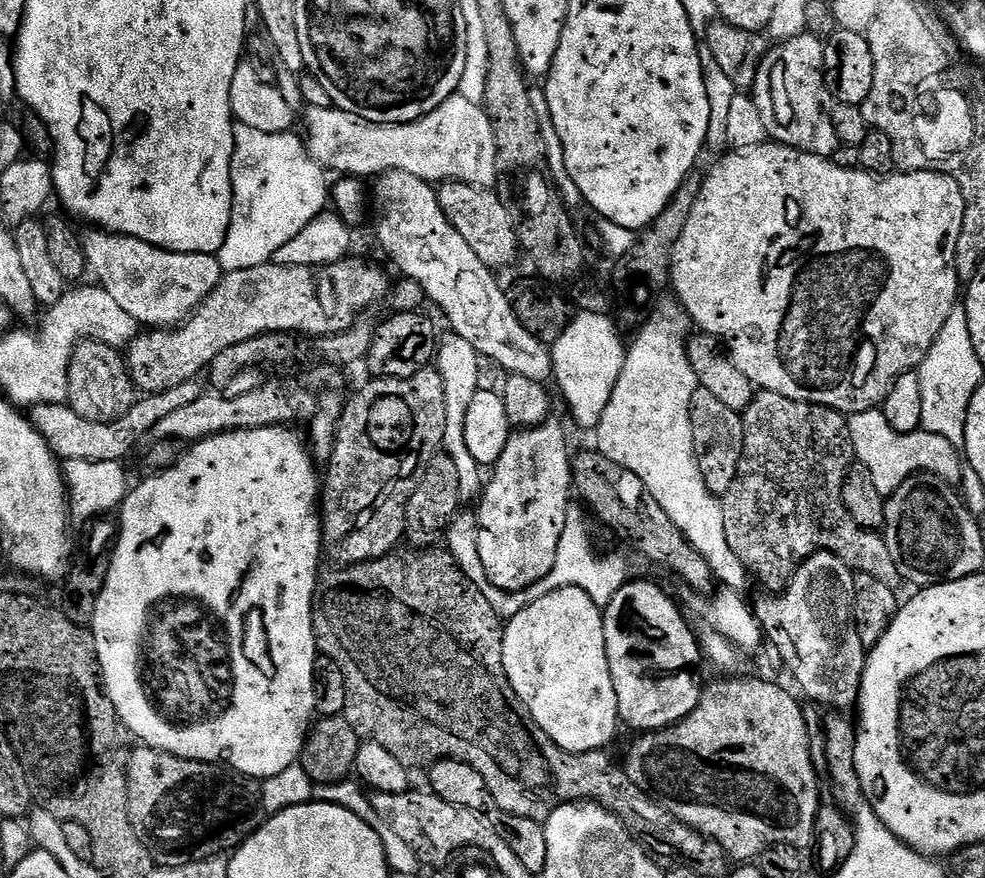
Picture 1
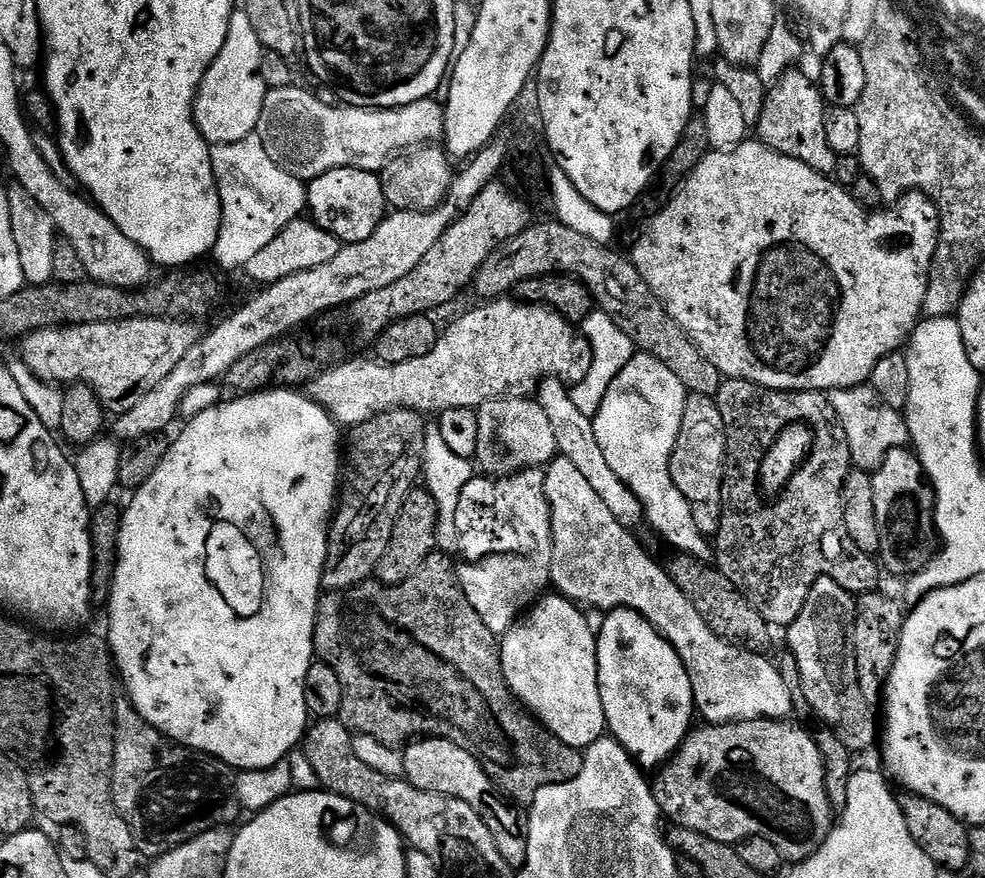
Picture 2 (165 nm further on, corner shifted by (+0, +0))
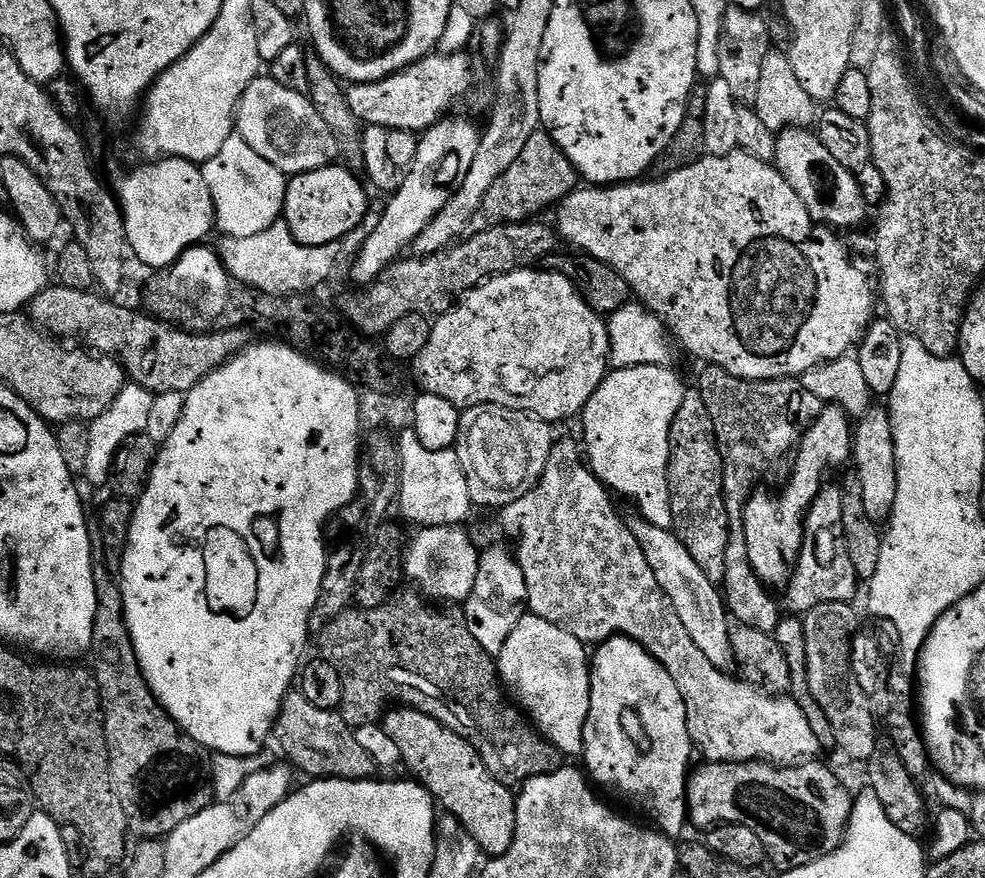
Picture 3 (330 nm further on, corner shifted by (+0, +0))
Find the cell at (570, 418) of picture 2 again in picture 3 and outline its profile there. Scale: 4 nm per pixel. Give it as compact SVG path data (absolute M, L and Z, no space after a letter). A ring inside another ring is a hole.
M643 518L628 520L628 529L638 538L638 546L642 546L642 554L646 554L646 562L650 562L650 570L654 570L654 578L658 578L658 586L670 598L678 618L682 618L682 626L694 644L714 666L728 670L735 665L736 654L730 646L730 613L726 607L725 597L721 589L706 574L702 574L702 566L690 558L690 550L682 546L675 532L667 528L659 528Z

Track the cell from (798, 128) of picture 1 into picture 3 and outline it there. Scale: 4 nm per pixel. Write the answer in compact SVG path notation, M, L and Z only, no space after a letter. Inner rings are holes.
M786 128L776 137L774 166L790 182L790 186L802 198L813 220L833 230L856 228L870 213L869 204L859 188L857 173L846 170L822 146L819 135L807 128Z

